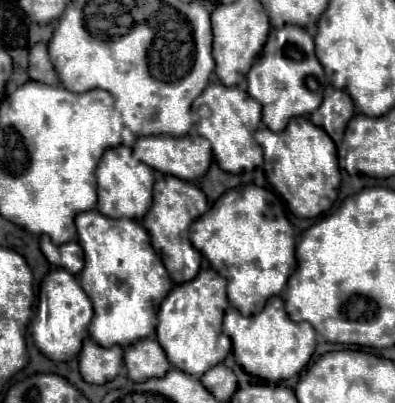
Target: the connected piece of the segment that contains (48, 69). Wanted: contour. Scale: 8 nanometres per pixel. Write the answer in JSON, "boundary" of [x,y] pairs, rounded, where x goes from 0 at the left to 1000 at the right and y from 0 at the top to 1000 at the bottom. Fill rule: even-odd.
{"boundary":[[[91,107],[76,122],[76,166],[71,166],[71,186],[86,201],[101,206],[122,206],[122,211],[147,211],[147,191],[142,176],[122,146],[122,117],[111,107]]]}

